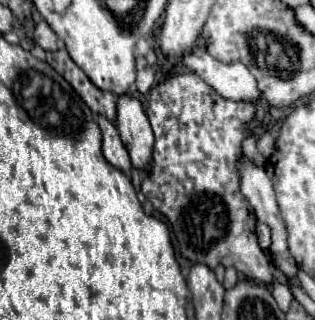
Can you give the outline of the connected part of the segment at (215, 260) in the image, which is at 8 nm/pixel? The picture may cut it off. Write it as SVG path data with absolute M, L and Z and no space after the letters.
M183 73L169 77L151 89L149 105L145 109L147 119L155 133L153 165L141 183L141 193L151 201L153 209L167 217L171 229L179 241L181 255L195 263L215 269L217 265L235 267L245 279L261 285L273 285L271 257L261 251L255 237L255 217L249 211L249 201L239 191L239 159L243 157L241 143L245 129L255 117L253 103L235 103L219 97L199 75Z

